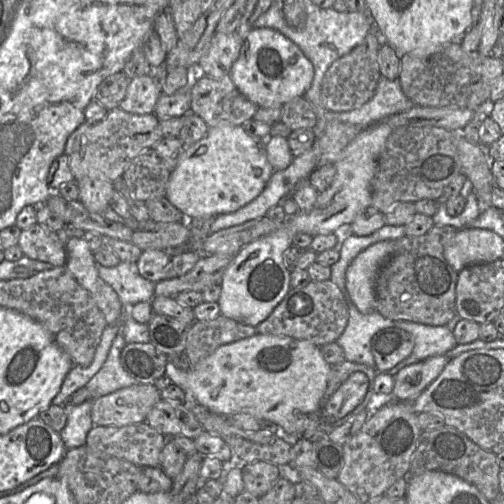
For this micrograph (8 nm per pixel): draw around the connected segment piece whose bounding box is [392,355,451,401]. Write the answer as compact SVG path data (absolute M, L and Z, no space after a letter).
M436 355L402 368L393 376L393 399L416 399L441 374L450 359L446 355Z

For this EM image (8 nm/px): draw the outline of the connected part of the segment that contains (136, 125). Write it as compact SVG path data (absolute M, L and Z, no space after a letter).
M120 108L109 110L106 117L97 123L84 122L68 137L64 154L68 157L69 167L74 181L83 177L98 178L114 182L121 177L132 160L146 149L152 148L161 138L160 121L156 115L137 115L125 112Z

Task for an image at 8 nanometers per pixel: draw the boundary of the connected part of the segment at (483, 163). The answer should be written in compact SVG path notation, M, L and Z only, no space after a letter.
M450 130L458 157L462 165L462 173L471 181L473 192L483 209L490 207L491 191L495 186L492 173L493 160L488 155L490 146L472 144L464 136L463 130Z

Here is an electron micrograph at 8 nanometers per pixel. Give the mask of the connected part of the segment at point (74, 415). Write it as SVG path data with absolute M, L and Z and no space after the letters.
M92 399L79 405L66 405L67 416L65 427L59 433L66 449L77 448L86 444L86 438L94 426L91 419Z

